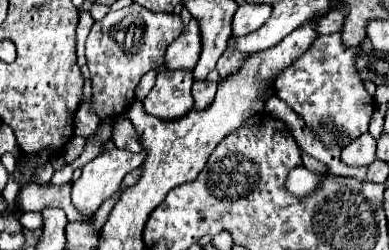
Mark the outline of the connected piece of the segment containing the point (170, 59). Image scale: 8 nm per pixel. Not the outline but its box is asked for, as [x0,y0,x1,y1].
[165,19,201,69]

